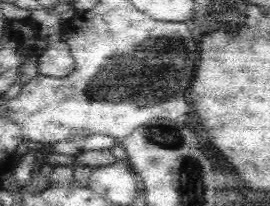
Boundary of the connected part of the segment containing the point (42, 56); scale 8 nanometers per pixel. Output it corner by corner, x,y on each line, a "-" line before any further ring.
63,41
50,42
38,56
38,74
50,78
65,78
75,67
69,46

